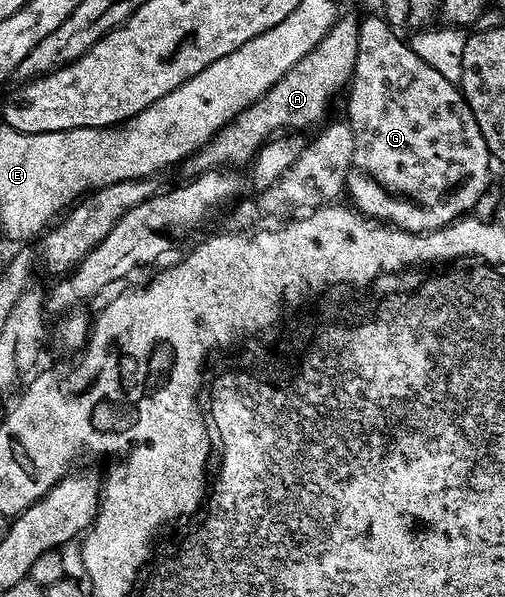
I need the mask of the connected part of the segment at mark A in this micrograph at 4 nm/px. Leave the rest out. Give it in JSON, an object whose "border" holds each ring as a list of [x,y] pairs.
{"border":[[[339,16],[328,35],[324,35],[324,39],[320,39],[320,43],[316,43],[316,47],[312,47],[312,51],[308,51],[308,55],[296,63],[296,67],[289,69],[260,100],[240,111],[240,115],[232,118],[208,144],[189,158],[189,172],[197,175],[205,169],[249,166],[262,146],[283,131],[302,131],[298,129],[310,129],[318,124],[321,126],[327,120],[326,112],[334,96],[349,86],[350,78],[354,75],[358,58],[358,22],[357,16]]]}

